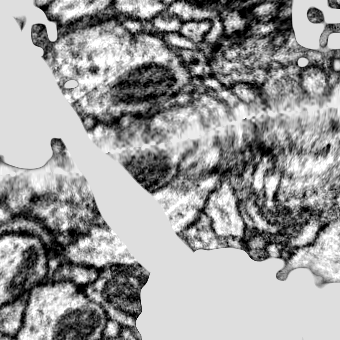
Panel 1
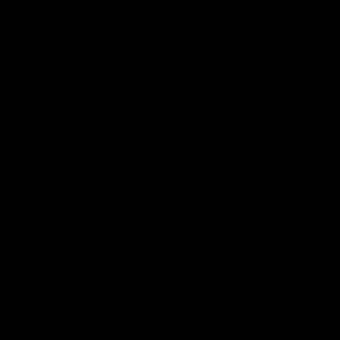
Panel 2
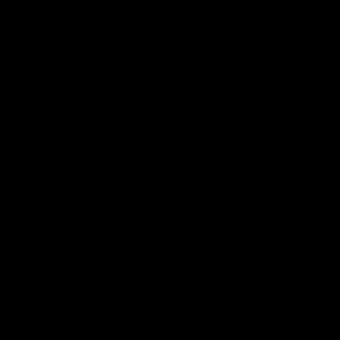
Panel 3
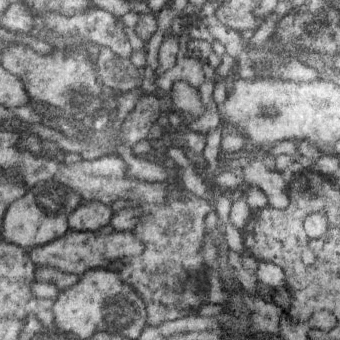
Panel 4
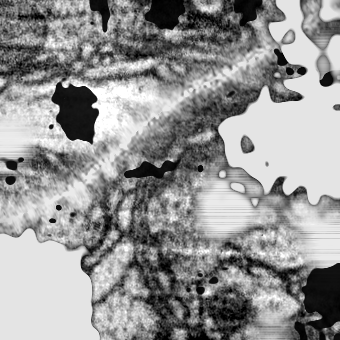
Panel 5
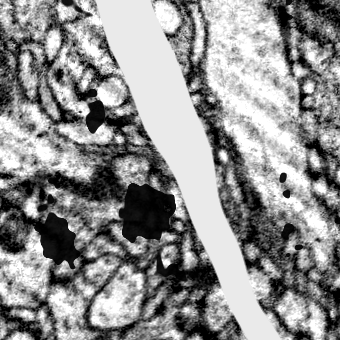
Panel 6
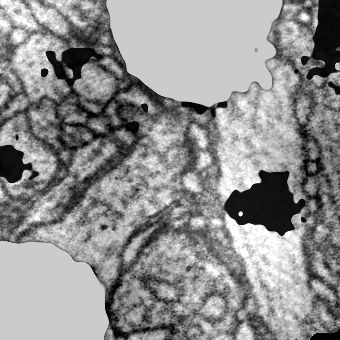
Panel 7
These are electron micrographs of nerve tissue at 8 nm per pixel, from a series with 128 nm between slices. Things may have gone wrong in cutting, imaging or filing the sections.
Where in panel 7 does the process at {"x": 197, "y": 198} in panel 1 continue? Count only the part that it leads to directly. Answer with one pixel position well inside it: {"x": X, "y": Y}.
{"x": 39, "y": 61}

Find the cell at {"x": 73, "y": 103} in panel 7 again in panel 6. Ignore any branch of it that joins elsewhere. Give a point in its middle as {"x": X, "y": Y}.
{"x": 100, "y": 271}

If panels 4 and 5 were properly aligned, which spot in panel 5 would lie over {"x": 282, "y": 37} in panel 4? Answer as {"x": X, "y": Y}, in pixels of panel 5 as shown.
{"x": 47, "y": 44}

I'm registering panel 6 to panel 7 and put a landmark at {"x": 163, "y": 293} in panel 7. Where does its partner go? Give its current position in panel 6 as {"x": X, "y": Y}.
{"x": 89, "y": 75}

